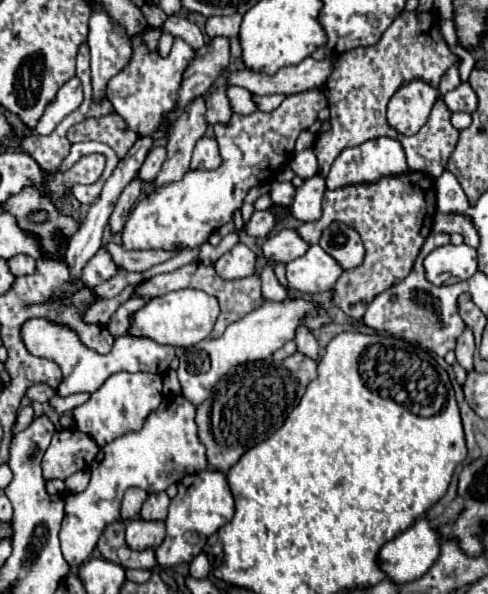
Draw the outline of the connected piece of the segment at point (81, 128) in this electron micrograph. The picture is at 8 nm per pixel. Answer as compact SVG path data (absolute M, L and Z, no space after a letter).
M110 113L104 117L88 117L68 129L68 141L78 143L78 141L102 141L108 143L118 157L126 155L126 149L134 145L138 135L128 129L128 125L118 117L118 113Z

